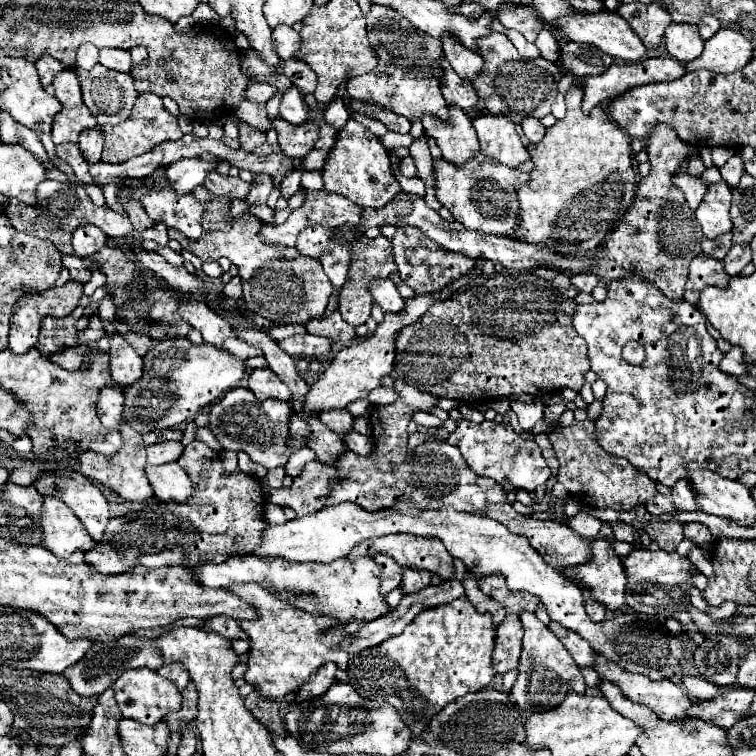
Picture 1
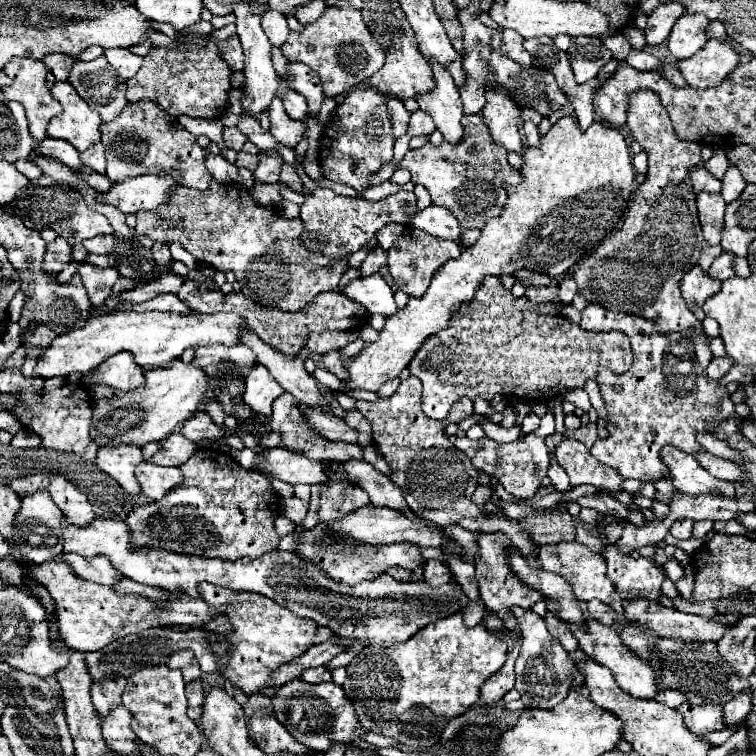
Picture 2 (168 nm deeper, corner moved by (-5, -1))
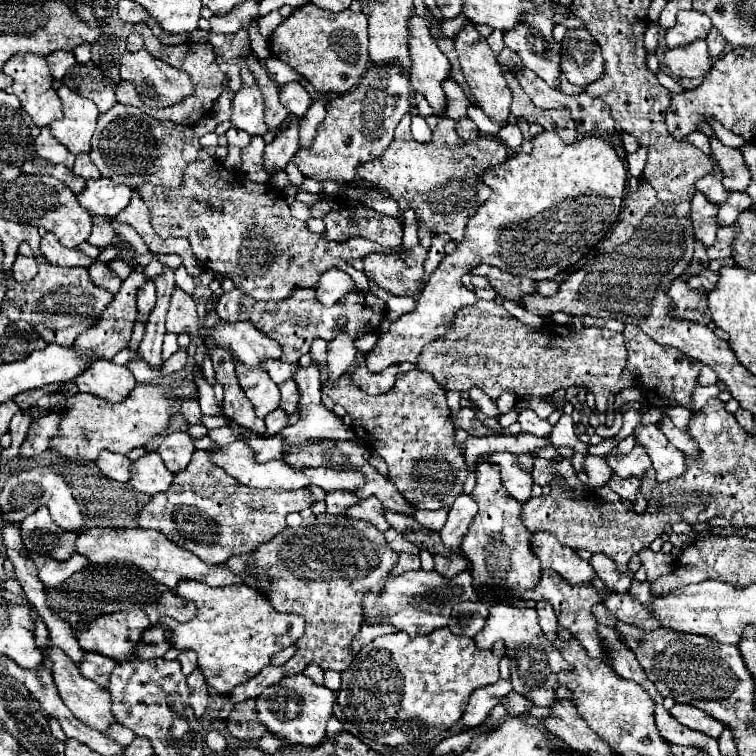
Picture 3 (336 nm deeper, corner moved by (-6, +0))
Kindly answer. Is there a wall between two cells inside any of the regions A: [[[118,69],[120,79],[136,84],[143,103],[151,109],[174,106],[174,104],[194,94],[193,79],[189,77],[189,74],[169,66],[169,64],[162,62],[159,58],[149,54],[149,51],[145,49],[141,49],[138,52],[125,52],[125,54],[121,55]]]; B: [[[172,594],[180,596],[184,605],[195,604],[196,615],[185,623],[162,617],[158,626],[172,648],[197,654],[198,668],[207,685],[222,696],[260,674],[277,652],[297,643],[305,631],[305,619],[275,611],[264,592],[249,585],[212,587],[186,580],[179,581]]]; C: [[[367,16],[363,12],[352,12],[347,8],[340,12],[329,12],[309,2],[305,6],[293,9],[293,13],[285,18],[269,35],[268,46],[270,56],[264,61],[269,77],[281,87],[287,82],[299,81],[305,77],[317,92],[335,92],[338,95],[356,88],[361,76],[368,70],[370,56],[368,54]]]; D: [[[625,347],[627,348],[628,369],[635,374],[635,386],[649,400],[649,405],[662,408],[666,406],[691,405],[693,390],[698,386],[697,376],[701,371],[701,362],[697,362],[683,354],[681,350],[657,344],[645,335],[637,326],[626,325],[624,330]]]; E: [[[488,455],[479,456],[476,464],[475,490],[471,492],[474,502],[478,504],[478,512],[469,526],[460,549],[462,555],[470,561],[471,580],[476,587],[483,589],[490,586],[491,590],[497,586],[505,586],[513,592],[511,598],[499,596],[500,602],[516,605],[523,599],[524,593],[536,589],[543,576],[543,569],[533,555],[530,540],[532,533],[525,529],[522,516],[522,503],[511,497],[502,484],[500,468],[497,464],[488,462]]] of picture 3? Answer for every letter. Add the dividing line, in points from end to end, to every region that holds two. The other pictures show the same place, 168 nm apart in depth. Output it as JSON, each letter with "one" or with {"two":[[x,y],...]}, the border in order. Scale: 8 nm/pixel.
{"A":"one","B":"one","C":{"two":[[270,55],[278,57],[301,75]]},"D":"one","E":"one"}

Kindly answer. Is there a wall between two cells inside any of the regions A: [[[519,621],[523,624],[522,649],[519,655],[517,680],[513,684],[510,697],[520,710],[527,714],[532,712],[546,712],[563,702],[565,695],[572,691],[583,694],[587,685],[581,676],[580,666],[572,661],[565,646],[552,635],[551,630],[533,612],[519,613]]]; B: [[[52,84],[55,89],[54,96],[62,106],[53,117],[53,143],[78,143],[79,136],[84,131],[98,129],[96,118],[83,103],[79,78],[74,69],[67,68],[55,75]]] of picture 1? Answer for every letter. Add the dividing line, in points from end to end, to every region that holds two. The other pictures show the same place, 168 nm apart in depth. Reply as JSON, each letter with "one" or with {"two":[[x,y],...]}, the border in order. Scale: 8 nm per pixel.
{"A":"one","B":"one"}

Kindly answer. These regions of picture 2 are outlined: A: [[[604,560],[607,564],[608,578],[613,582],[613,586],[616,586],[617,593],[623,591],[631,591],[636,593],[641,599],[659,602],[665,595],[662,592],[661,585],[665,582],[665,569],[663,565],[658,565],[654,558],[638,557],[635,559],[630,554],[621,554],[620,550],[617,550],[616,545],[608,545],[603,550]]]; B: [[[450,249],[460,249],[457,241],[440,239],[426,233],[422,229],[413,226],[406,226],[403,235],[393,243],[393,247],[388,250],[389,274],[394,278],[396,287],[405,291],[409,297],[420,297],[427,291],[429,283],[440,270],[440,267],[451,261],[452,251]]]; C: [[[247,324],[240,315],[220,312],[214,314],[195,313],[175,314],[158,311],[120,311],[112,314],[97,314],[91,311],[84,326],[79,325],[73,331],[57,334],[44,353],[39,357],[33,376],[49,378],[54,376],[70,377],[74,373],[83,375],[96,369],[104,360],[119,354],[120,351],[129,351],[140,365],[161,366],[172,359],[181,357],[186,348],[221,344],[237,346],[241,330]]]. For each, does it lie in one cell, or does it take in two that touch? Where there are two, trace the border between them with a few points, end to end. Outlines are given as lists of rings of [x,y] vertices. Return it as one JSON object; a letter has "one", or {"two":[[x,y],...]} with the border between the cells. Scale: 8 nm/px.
{"A":"one","B":"one","C":"one"}

